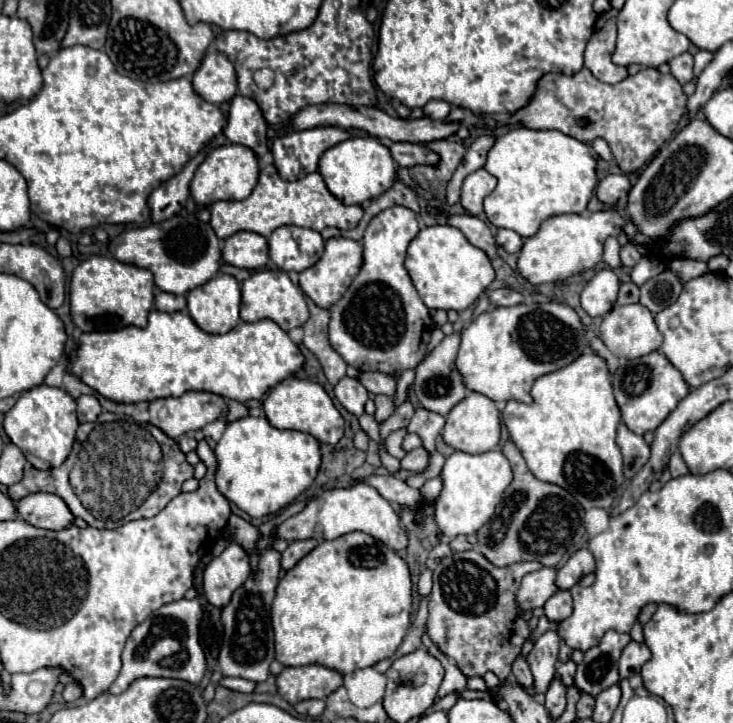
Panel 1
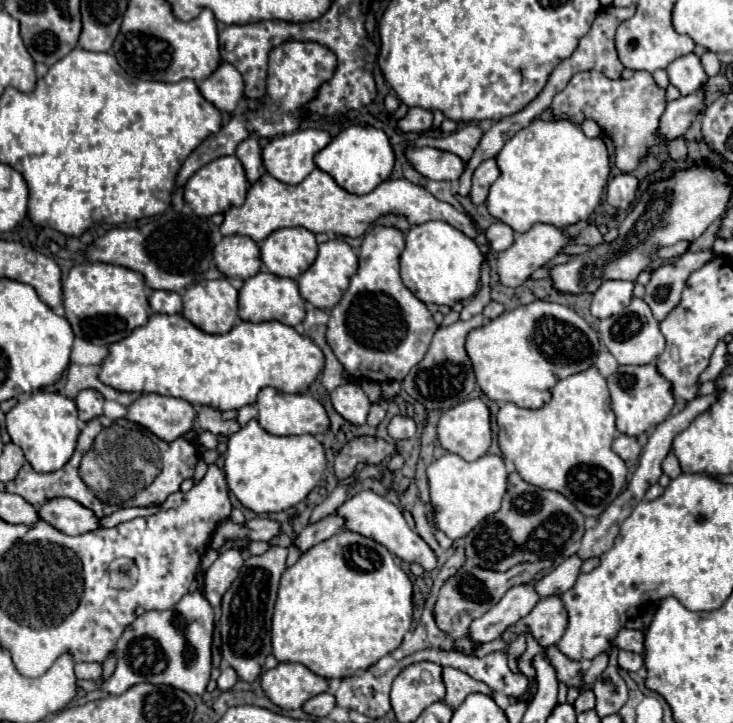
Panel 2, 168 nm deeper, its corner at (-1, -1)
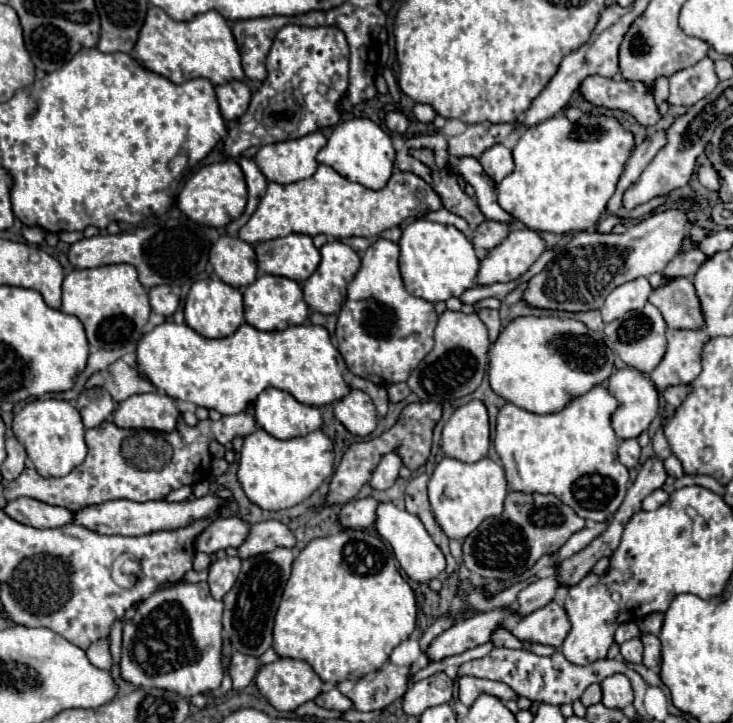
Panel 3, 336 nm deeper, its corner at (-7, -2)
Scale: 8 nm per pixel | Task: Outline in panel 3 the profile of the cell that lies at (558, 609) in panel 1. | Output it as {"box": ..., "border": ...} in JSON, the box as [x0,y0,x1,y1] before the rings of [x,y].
{"box":[512,601,570,647],"border":[[[550,601],[548,605],[520,619],[520,623],[512,629],[512,635],[520,641],[560,647],[568,631],[570,621],[566,621],[566,611],[558,603]]]}

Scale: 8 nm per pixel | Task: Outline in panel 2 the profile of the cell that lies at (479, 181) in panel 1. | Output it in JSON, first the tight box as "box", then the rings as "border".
{"box":[470,160,500,206],"border":[[[486,160],[482,162],[474,176],[472,176],[472,190],[470,190],[470,200],[474,206],[480,206],[486,202],[486,196],[488,196],[488,190],[490,186],[496,182],[496,178],[500,176],[500,170],[496,168],[496,160]]]}

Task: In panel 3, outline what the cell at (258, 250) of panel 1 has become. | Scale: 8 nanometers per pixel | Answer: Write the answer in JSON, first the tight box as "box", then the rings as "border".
{"box":[210,235,258,289],"border":[[[222,235],[210,247],[210,265],[220,281],[244,289],[256,281],[258,265],[254,249],[238,237]]]}

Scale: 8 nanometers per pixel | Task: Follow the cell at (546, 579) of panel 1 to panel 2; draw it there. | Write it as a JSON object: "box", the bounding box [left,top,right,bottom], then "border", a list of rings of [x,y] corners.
{"box":[470,582,540,642],"border":[[[534,582],[518,584],[510,588],[504,598],[496,604],[496,608],[488,610],[480,620],[472,622],[470,636],[476,642],[490,642],[502,636],[502,632],[528,616],[532,608],[538,604],[540,596],[534,588]]]}

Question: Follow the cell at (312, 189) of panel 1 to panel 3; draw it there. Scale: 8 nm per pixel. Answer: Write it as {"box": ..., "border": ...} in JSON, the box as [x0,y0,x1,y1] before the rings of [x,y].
{"box":[240,165,442,243],"border":[[[318,165],[316,173],[308,179],[280,185],[268,183],[268,191],[258,203],[258,209],[250,221],[240,229],[240,239],[246,243],[268,241],[286,237],[290,233],[302,233],[314,237],[318,233],[334,239],[344,237],[378,237],[384,229],[400,225],[406,217],[422,217],[428,211],[442,209],[440,197],[418,175],[410,171],[392,173],[386,187],[374,191],[360,183],[352,183],[328,165]]]}

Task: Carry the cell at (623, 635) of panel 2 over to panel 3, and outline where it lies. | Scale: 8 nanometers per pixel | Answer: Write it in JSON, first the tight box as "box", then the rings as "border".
{"box":[642,635,662,669],"border":[[[642,635],[642,643],[644,643],[644,665],[656,669],[662,661],[660,639],[656,635]]]}

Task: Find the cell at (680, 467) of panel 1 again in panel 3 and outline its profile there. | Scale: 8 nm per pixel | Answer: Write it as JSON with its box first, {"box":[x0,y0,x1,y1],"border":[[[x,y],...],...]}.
{"box":[664,455,684,479],"border":[[[670,455],[668,459],[664,459],[664,469],[666,469],[668,475],[672,475],[672,477],[676,477],[676,479],[680,479],[680,477],[684,475],[684,469],[682,469],[680,461],[678,461],[674,455]]]}

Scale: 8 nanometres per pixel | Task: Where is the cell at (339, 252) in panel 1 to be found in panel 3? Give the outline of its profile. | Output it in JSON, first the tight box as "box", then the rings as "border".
{"box":[302,241,360,313],"border":[[[330,241],[320,249],[322,261],[318,265],[318,269],[306,279],[302,291],[304,291],[304,301],[308,303],[308,307],[312,311],[318,313],[338,313],[344,299],[346,299],[346,285],[352,279],[352,275],[360,269],[360,257],[358,253],[354,253],[348,245],[344,245],[342,241]]]}

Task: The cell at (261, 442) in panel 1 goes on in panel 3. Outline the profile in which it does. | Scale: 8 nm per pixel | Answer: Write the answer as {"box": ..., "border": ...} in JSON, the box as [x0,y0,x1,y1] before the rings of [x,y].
{"box":[238,429,334,509],"border":[[[256,429],[244,439],[238,479],[252,503],[262,509],[288,509],[308,499],[326,477],[334,472],[334,447],[330,437],[316,429],[304,437],[280,441],[264,429]]]}

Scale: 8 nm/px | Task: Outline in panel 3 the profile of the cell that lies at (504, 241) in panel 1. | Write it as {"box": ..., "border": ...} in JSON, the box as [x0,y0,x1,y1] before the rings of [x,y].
{"box":[472,221,510,251],"border":[[[484,221],[480,223],[474,233],[472,233],[472,245],[478,251],[488,251],[494,245],[502,243],[506,239],[506,235],[510,233],[510,227],[506,223],[498,223],[498,221]]]}

